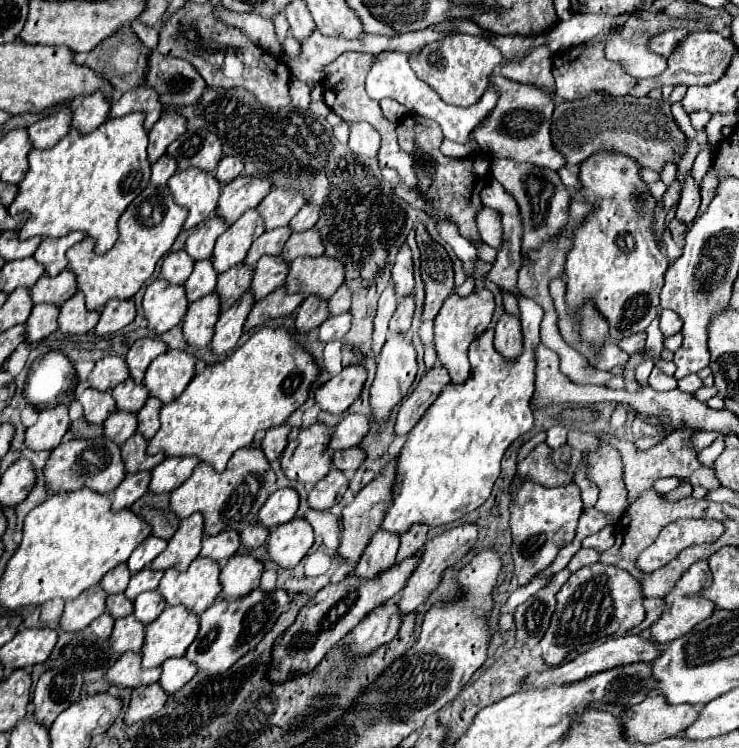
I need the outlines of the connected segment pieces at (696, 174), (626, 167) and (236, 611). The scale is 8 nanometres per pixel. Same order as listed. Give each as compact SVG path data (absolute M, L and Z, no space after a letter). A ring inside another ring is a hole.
M703 148L694 160L692 166L692 175L699 187L701 187L703 177L705 176L707 170L709 170L712 165L713 158L714 153L712 150Z
M603 149L601 153L593 153L593 155L587 157L583 163L579 163L579 183L581 183L581 189L577 191L577 197L579 197L583 203L589 203L589 205L591 205L591 211L581 219L581 223L575 227L573 237L571 237L573 247L571 247L571 251L567 253L567 265L565 265L565 273L567 273L567 275L565 275L565 281L567 281L567 305L569 305L571 309L575 309L575 307L579 307L585 299L593 299L595 305L597 305L597 309L599 309L599 311L603 313L603 317L607 317L607 321L609 321L611 339L619 341L619 339L629 337L629 335L633 335L633 333L645 331L645 329L651 325L651 321L657 317L657 313L659 313L659 295L661 295L661 287L663 287L663 281L665 281L665 271L667 271L667 267L669 267L669 259L667 259L667 255L663 253L663 247L661 247L661 245L657 243L657 239L655 239L655 217L653 217L653 213L655 213L657 201L655 201L655 197L651 195L649 185L641 179L641 165L635 163L633 157L627 157L627 155L623 155L623 153L615 153L613 149Z
M253 589L247 597L241 597L233 603L223 601L219 597L201 617L199 617L199 633L191 647L187 649L185 657L197 665L199 671L205 673L225 673L231 665L235 665L243 655L249 653L249 649L255 649L257 643L263 639L263 635L273 627L277 617L283 613L285 605L289 603L287 593L283 589L273 589L269 593L261 589Z

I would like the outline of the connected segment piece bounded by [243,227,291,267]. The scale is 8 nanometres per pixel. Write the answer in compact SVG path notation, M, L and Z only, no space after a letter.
M279 227L279 229L273 229L273 231L267 231L263 233L249 249L243 265L245 267L255 267L255 263L265 257L265 255L279 255L285 241L289 239L291 235L291 229L289 227Z

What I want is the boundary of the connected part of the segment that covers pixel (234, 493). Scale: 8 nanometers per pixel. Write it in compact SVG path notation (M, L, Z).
M245 447L233 453L223 473L215 473L211 465L199 463L193 475L171 493L171 511L179 519L187 519L191 513L203 513L205 537L217 535L223 529L241 531L257 519L257 511L267 501L275 487L275 473L259 447Z

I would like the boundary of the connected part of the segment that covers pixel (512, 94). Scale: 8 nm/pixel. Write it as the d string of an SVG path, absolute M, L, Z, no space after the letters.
M497 73L489 77L489 85L499 89L499 101L495 109L491 109L491 113L471 131L475 143L483 151L493 153L495 157L513 159L519 163L533 163L537 167L545 167L553 171L565 167L565 159L553 151L551 135L549 135L551 115L555 109L555 103L553 103L555 93L537 85L511 81Z

